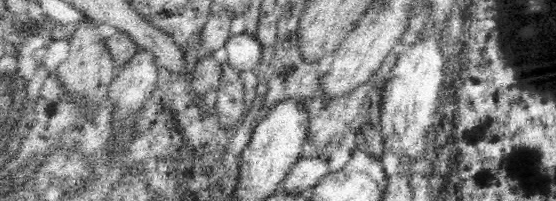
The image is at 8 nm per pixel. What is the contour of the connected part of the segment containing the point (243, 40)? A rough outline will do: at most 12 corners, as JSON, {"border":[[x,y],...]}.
{"border":[[231,34],[228,65],[251,71],[262,58],[253,34]]}

